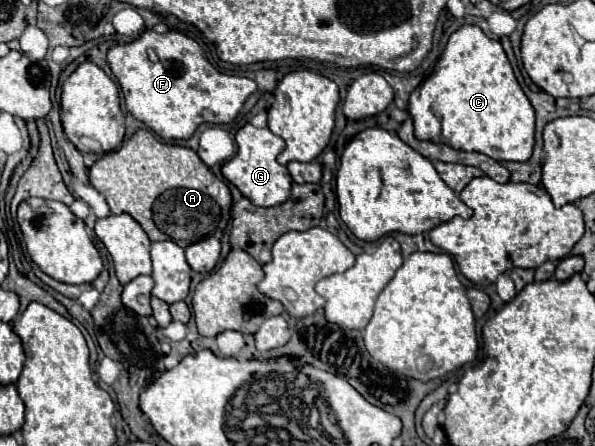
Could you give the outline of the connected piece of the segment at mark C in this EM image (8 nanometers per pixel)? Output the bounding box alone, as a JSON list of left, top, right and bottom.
[409,24,535,162]

